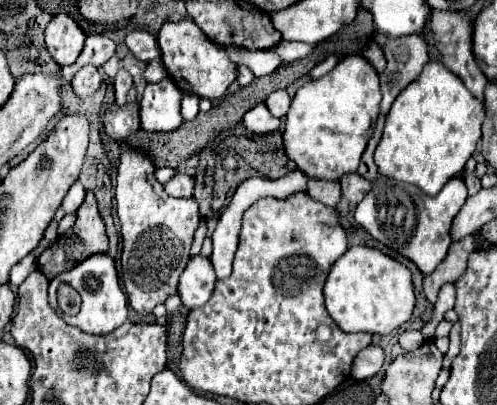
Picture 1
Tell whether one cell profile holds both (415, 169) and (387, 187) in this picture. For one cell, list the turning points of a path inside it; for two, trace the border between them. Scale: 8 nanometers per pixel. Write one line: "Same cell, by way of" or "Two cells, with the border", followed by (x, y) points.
Two cells, with the border (379, 175), (413, 184), (430, 196), (439, 194), (440, 190), (448, 183), (448, 180), (457, 175), (460, 176)

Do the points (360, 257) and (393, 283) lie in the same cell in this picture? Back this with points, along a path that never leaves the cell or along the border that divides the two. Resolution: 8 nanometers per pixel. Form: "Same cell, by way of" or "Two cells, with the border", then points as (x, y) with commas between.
Same cell, by way of (389, 269)

